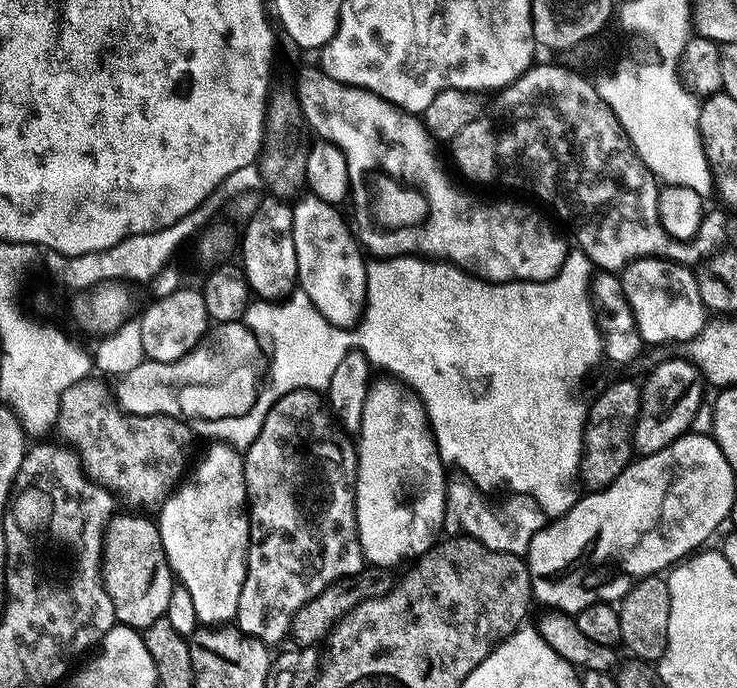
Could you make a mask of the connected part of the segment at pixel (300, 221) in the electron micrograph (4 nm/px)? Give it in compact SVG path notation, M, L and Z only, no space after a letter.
M306 192L297 197L297 200L293 203L292 207L292 218L291 218L291 230L293 231L293 239L294 239L294 250L295 250L295 258L298 261L298 266L296 267L297 272L297 283L299 289L307 294L307 297L310 298L312 302L315 304L315 308L327 318L332 325L337 328L346 328L351 329L355 327L359 323L360 316L363 315L364 303L365 303L365 290L368 288L368 269L367 269L367 261L364 260L362 254L362 248L357 240L357 237L351 234L349 228L346 226L345 222L338 216L339 209L332 204L328 204L323 202L322 199L318 198L316 195Z

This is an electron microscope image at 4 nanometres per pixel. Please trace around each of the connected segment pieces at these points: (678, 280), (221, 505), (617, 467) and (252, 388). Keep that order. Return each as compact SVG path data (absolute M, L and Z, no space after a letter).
M647 256L626 265L619 273L619 278L622 290L626 292L626 298L634 310L634 318L645 345L684 346L704 329L706 309L697 273L691 267L675 264L672 260L662 260L658 256Z
M212 442L209 445L204 457L197 462L196 469L194 464L183 483L165 496L159 505L158 527L173 577L190 592L199 623L204 626L224 626L235 621L238 598L242 598L242 582L248 576L248 491L243 455L228 442Z
M616 380L596 401L591 401L588 409L588 420L584 424L584 456L580 460L579 475L589 485L589 489L605 488L614 482L614 478L618 478L618 474L622 474L622 470L626 470L626 466L634 460L634 432L636 423L640 418L642 388L639 383L635 384L632 380Z
M243 322L219 325L218 331L216 337L174 362L144 358L141 364L133 363L126 375L115 381L116 388L114 384L114 400L120 411L130 416L175 416L192 422L249 412L266 376L265 345Z

